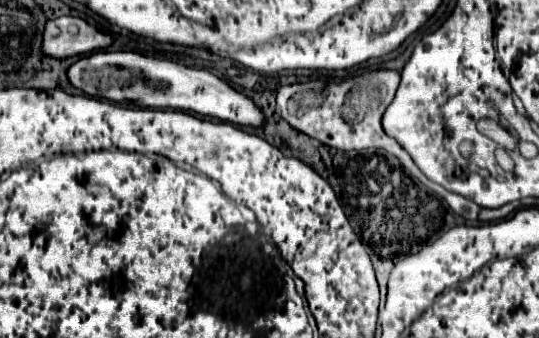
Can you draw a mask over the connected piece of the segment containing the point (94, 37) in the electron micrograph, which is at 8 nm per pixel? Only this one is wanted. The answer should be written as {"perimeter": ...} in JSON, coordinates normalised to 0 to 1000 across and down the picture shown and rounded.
{"perimeter":[[[108,50],[89,62],[78,104],[78,157],[100,175],[122,175],[134,163],[193,145],[208,127],[208,109],[178,92],[145,50]]]}

